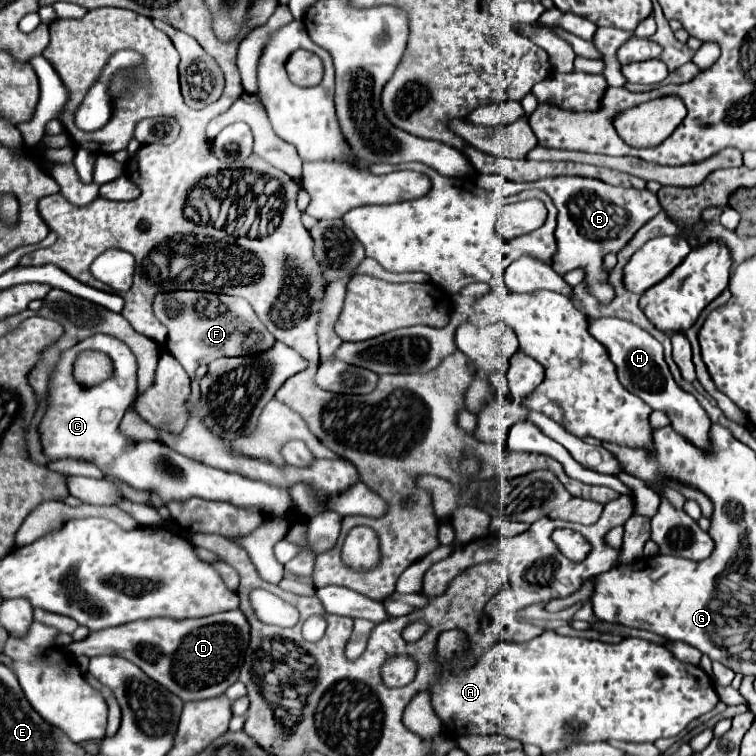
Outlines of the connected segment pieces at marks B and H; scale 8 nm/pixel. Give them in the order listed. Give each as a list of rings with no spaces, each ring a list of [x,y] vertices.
[[[561,175],[561,177],[547,177],[537,179],[531,183],[511,183],[503,181],[497,191],[503,197],[515,195],[523,189],[543,189],[553,199],[559,215],[557,215],[557,253],[553,257],[553,269],[559,275],[565,275],[567,271],[575,267],[585,267],[587,275],[585,279],[591,283],[591,291],[599,301],[611,301],[613,289],[605,281],[603,271],[603,255],[609,251],[619,251],[625,247],[625,243],[641,229],[651,217],[655,217],[661,211],[661,205],[657,201],[657,195],[647,189],[627,189],[627,187],[615,187],[609,183],[603,183],[601,179],[591,177],[579,177],[579,175]]]
[[[615,317],[589,319],[589,331],[597,341],[601,341],[605,345],[611,361],[617,367],[619,381],[631,393],[641,397],[651,409],[663,411],[671,419],[673,429],[679,431],[681,435],[685,435],[697,447],[709,445],[709,439],[707,439],[707,431],[711,427],[709,415],[705,413],[705,409],[699,405],[699,401],[691,393],[683,391],[673,381],[673,375],[671,375],[671,371],[663,359],[663,347],[655,337],[651,337],[647,331],[643,331],[637,325],[627,323],[623,319],[615,319]]]

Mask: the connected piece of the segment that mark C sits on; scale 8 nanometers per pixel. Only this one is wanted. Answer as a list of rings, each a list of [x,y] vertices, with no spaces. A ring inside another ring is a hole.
[[[93,335],[93,337],[87,337],[85,341],[77,343],[75,347],[63,351],[63,355],[59,357],[53,373],[49,375],[49,391],[47,391],[49,409],[45,411],[45,417],[43,417],[41,427],[39,427],[39,441],[41,441],[41,447],[43,447],[43,455],[49,461],[79,459],[79,461],[95,463],[103,471],[105,477],[109,477],[113,481],[119,481],[119,483],[127,483],[129,487],[133,487],[137,491],[153,493],[163,501],[163,505],[167,505],[169,501],[187,501],[191,497],[209,497],[209,499],[217,499],[217,501],[229,501],[229,503],[235,503],[239,507],[249,505],[249,507],[265,509],[267,515],[271,513],[275,517],[281,517],[281,505],[285,501],[291,501],[291,497],[283,489],[279,489],[279,487],[275,489],[271,485],[265,485],[261,481],[253,481],[253,479],[247,479],[247,477],[241,477],[241,475],[229,475],[229,473],[225,473],[221,469],[213,469],[209,465],[193,461],[189,457],[183,457],[177,451],[173,451],[173,449],[169,449],[165,445],[159,445],[155,441],[133,441],[127,435],[123,435],[121,429],[119,429],[119,423],[121,423],[125,411],[135,401],[135,397],[137,397],[137,363],[135,363],[135,357],[133,357],[131,349],[125,343],[121,343],[119,339],[115,339],[111,335]],[[85,349],[103,351],[111,359],[115,359],[115,375],[111,379],[99,383],[97,387],[89,387],[89,389],[79,387],[75,383],[73,375],[71,375],[75,357]]]

